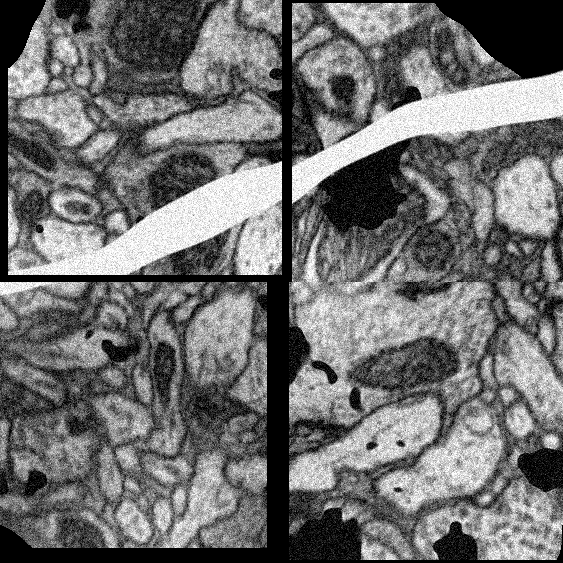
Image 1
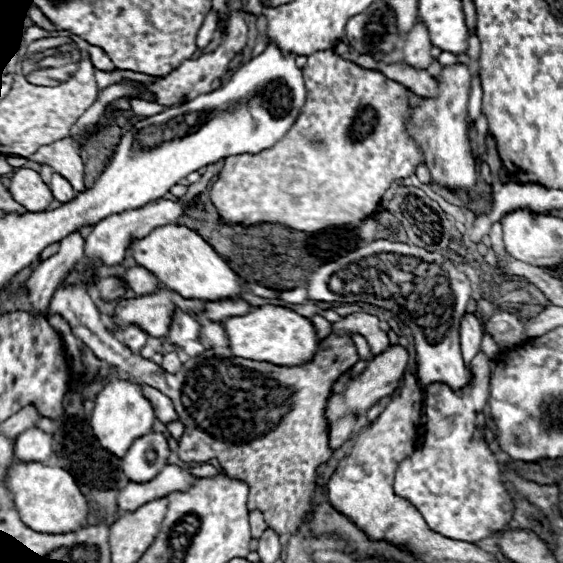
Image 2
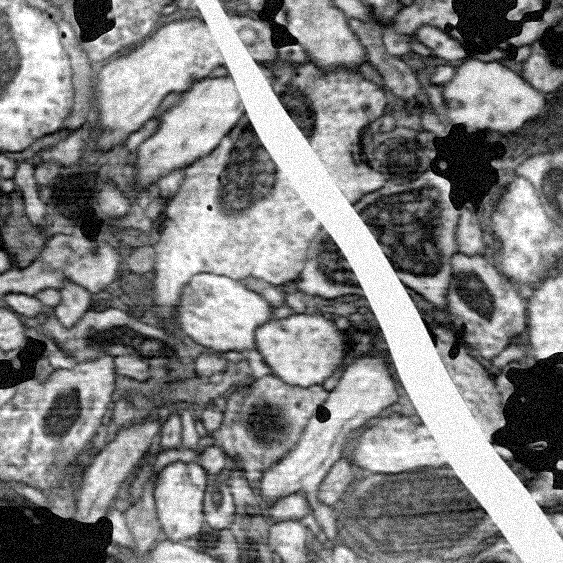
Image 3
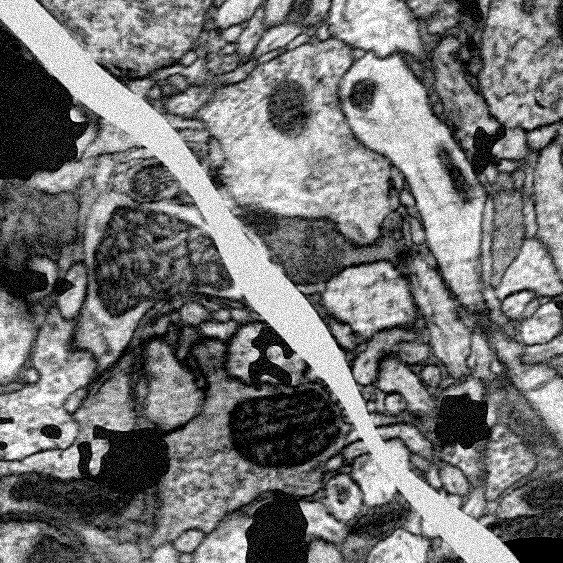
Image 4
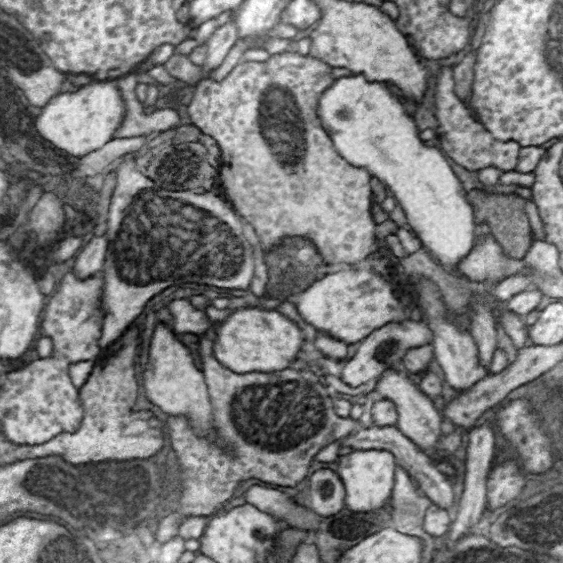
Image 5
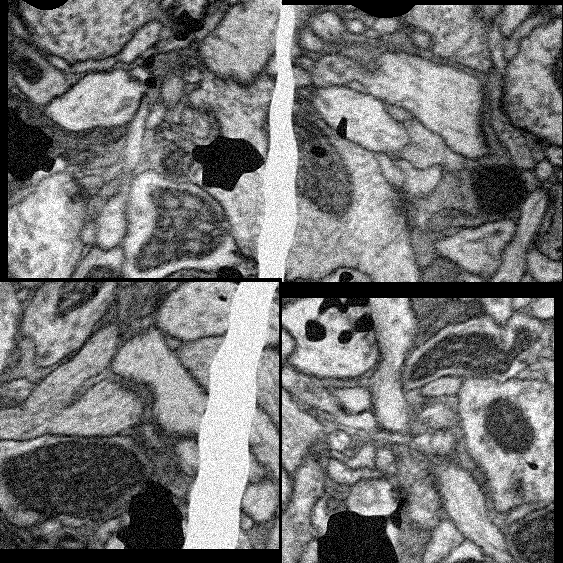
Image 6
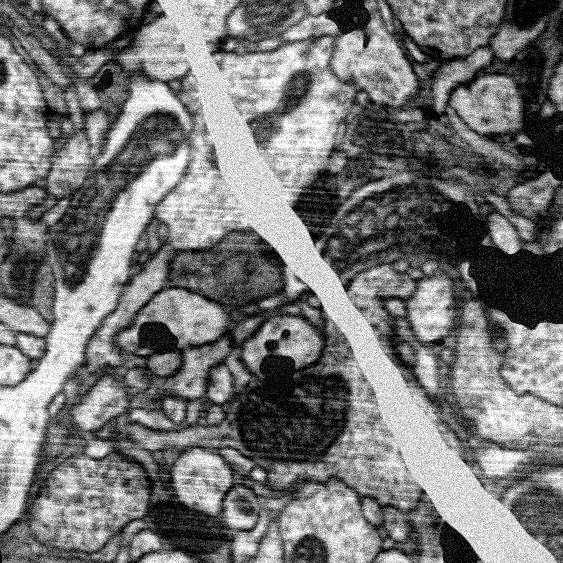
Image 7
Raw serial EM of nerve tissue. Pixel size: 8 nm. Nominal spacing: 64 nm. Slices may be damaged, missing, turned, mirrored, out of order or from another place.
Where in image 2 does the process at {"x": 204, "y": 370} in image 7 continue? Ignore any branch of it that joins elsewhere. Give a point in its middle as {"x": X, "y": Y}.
{"x": 151, "y": 315}

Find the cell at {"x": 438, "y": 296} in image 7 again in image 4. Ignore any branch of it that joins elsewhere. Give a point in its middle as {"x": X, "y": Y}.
{"x": 173, "y": 403}

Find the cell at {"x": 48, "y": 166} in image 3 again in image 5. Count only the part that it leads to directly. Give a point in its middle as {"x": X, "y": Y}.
{"x": 490, "y": 177}

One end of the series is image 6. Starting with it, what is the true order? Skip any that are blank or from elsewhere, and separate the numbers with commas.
6, 3, 1, 5, 4, 2, 7

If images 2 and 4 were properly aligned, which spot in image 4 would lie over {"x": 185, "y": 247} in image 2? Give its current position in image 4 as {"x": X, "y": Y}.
{"x": 382, "y": 283}

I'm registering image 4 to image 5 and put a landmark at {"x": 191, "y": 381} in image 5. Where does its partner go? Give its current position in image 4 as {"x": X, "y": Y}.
{"x": 195, "y": 400}

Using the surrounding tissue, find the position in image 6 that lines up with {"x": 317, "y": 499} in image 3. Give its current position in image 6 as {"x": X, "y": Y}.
{"x": 171, "y": 453}

